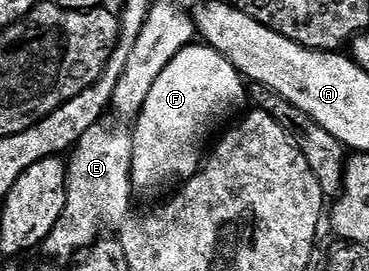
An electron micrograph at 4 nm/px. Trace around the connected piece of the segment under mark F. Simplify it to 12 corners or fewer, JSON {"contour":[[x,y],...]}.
{"contour":[[187,45],[134,118],[134,192],[198,173],[249,105],[233,63]]}

